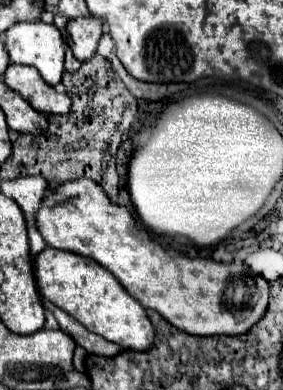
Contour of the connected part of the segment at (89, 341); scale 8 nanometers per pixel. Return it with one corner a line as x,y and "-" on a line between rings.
43,300
43,306
45,306
47,310
53,312
55,320
59,322
59,328
63,328
67,334
71,334
71,336
75,338
75,342
77,342
81,348
85,348
89,354
99,354
99,356
117,356
117,354
123,350
123,348
117,346
115,342
109,342
109,340
105,340
103,336
85,330
85,326
81,326
81,324
79,324
77,320
73,320
69,314
61,312
55,304

